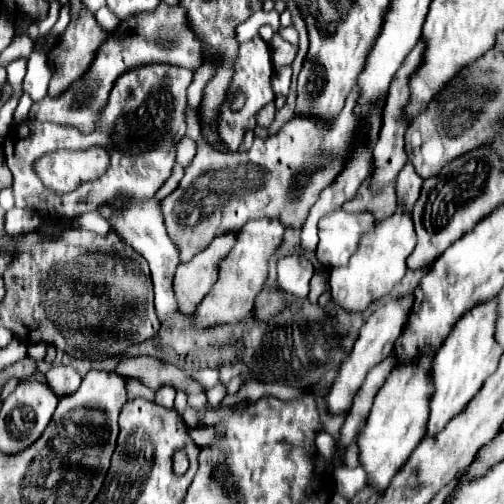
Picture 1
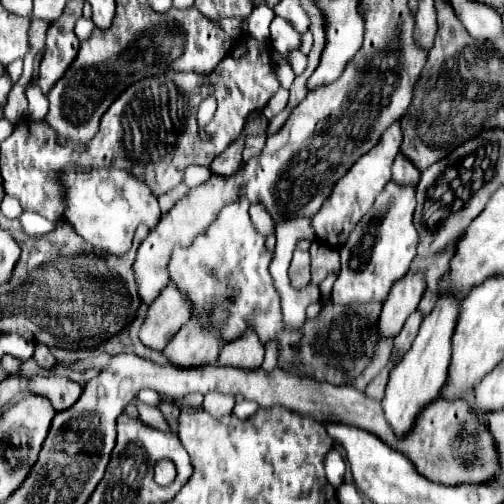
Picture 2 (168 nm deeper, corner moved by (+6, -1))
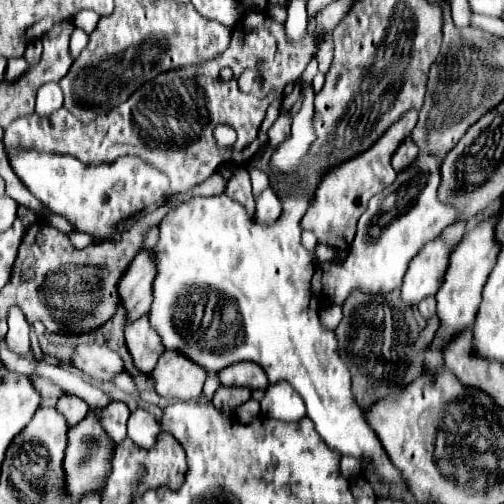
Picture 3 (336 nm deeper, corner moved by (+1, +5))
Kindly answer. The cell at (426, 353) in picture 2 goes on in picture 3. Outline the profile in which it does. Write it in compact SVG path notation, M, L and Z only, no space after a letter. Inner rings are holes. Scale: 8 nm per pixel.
M501 209L491 213L483 223L479 223L471 231L467 231L465 237L461 239L461 243L451 253L451 265L447 269L447 275L445 275L441 289L437 291L437 315L441 319L441 327L435 335L431 347L425 351L425 359L429 363L427 371L443 365L441 345L445 345L445 341L449 341L449 337L459 333L461 329L471 327L475 321L475 315L477 315L477 309L481 303L483 285L485 285L489 273L493 271L493 267L497 263L497 255L501 251L501 243L495 237L495 225L497 225L499 217L501 217Z

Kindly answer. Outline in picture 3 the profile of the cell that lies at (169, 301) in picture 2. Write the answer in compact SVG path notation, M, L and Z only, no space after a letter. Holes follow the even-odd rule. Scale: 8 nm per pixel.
M147 315L141 317L141 321L135 321L133 325L125 327L125 345L133 357L137 371L143 375L149 375L153 371L159 355L163 353L161 337L153 333Z

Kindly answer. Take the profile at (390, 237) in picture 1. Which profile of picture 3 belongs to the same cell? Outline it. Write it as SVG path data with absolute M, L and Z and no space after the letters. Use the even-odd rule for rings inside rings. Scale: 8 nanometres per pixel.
M419 153L417 161L403 169L393 185L369 201L367 211L359 219L347 261L341 267L323 263L323 289L333 303L343 305L353 289L381 293L401 287L409 261L419 253L421 245L439 237L443 229L459 221L459 211L439 199L441 163L443 159L437 155Z

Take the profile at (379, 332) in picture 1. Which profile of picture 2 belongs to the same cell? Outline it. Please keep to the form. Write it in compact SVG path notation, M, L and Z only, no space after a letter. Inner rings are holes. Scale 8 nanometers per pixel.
M422 273L404 275L396 285L392 285L376 321L376 335L380 335L380 341L396 337L400 333L406 319L416 311L424 289L426 281Z

